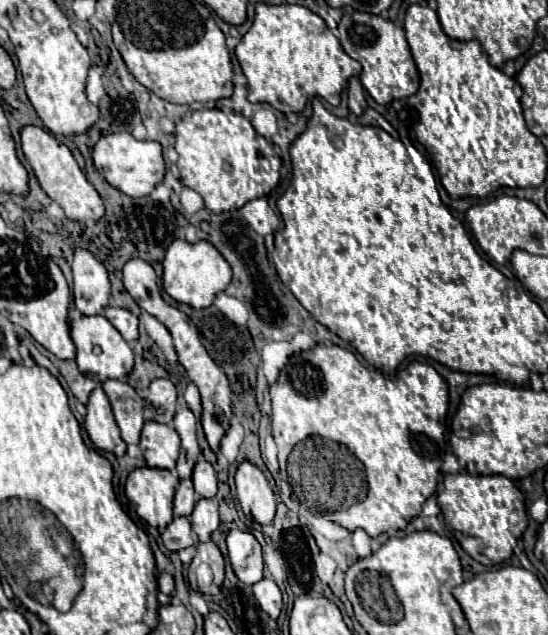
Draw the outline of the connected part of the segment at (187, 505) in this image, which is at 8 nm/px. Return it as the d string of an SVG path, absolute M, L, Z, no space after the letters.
M181 479L179 487L175 491L175 503L173 503L173 513L175 515L191 515L193 507L197 503L197 493L193 489L191 479Z

